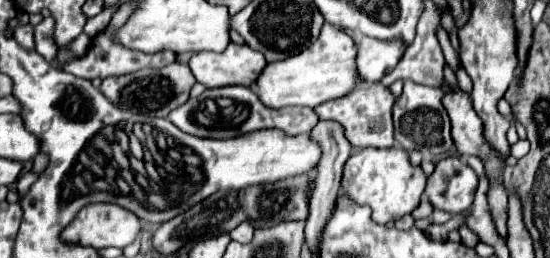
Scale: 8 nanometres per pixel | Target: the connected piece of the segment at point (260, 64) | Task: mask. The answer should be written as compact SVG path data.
M230 42L230 46L224 52L198 52L190 58L188 66L194 74L194 78L208 86L252 86L254 78L262 74L266 68L266 58L262 52L252 50L250 46L238 46Z

